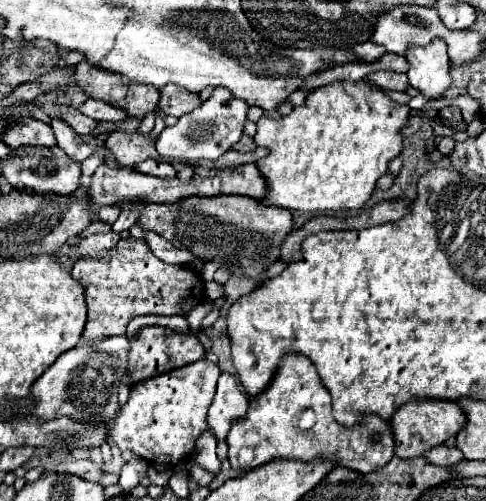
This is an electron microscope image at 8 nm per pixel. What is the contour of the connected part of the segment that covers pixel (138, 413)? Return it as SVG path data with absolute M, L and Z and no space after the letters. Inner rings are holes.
M200 359L176 371L136 383L130 391L128 403L118 411L112 425L112 441L118 449L134 451L152 461L178 465L194 451L196 439L208 429L206 413L212 403L220 367L212 361Z

